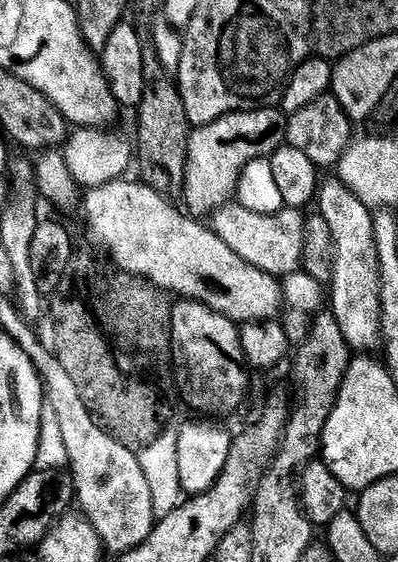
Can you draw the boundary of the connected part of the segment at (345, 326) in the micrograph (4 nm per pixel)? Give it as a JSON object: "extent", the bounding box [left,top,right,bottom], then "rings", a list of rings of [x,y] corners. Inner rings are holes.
{"extent":[316,180,382,352],"rings":[[[341,180],[323,181],[316,197],[317,213],[328,220],[328,228],[334,233],[334,280],[329,305],[337,318],[340,328],[354,352],[374,352],[382,342],[382,313],[380,312],[380,264],[376,252],[376,236],[374,235],[374,214],[363,204]]]}

